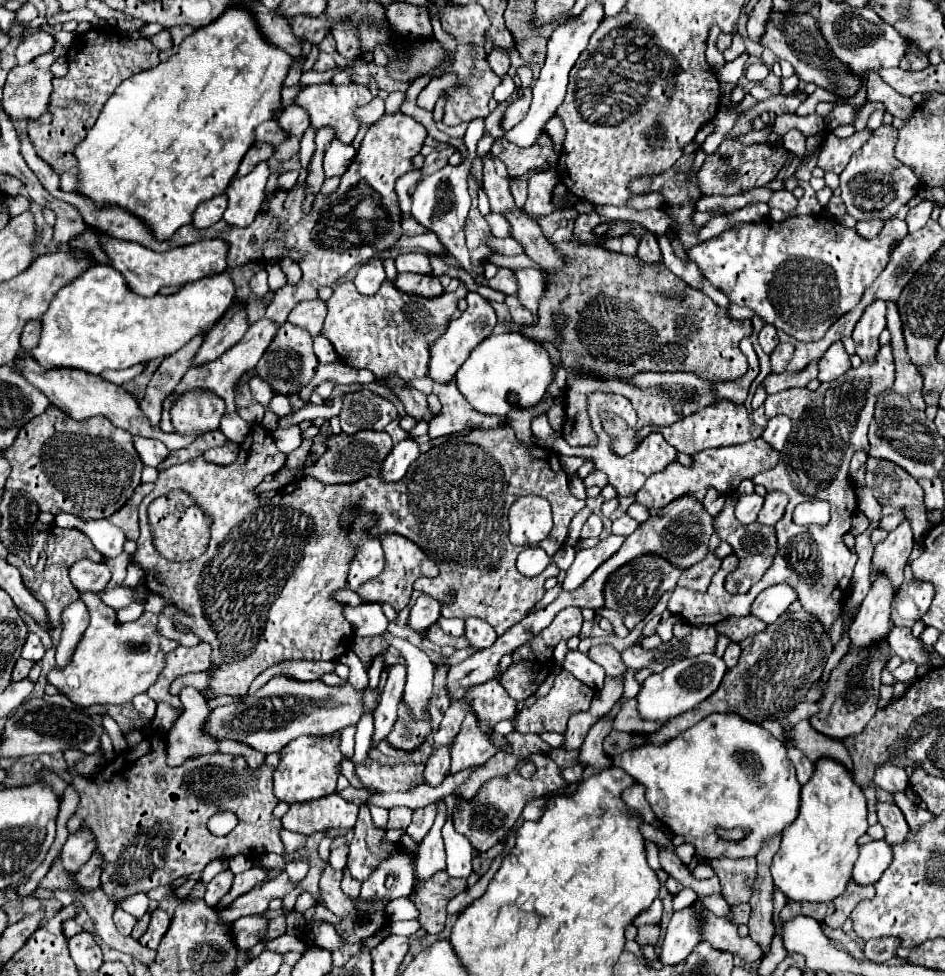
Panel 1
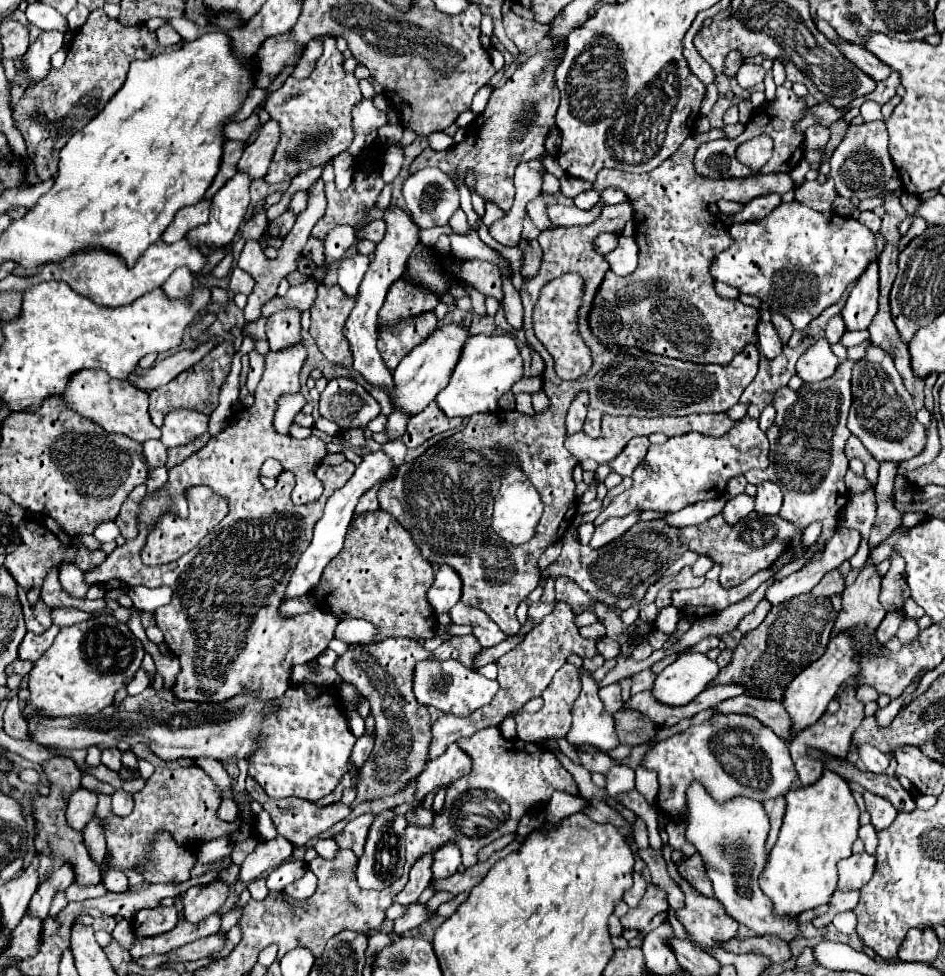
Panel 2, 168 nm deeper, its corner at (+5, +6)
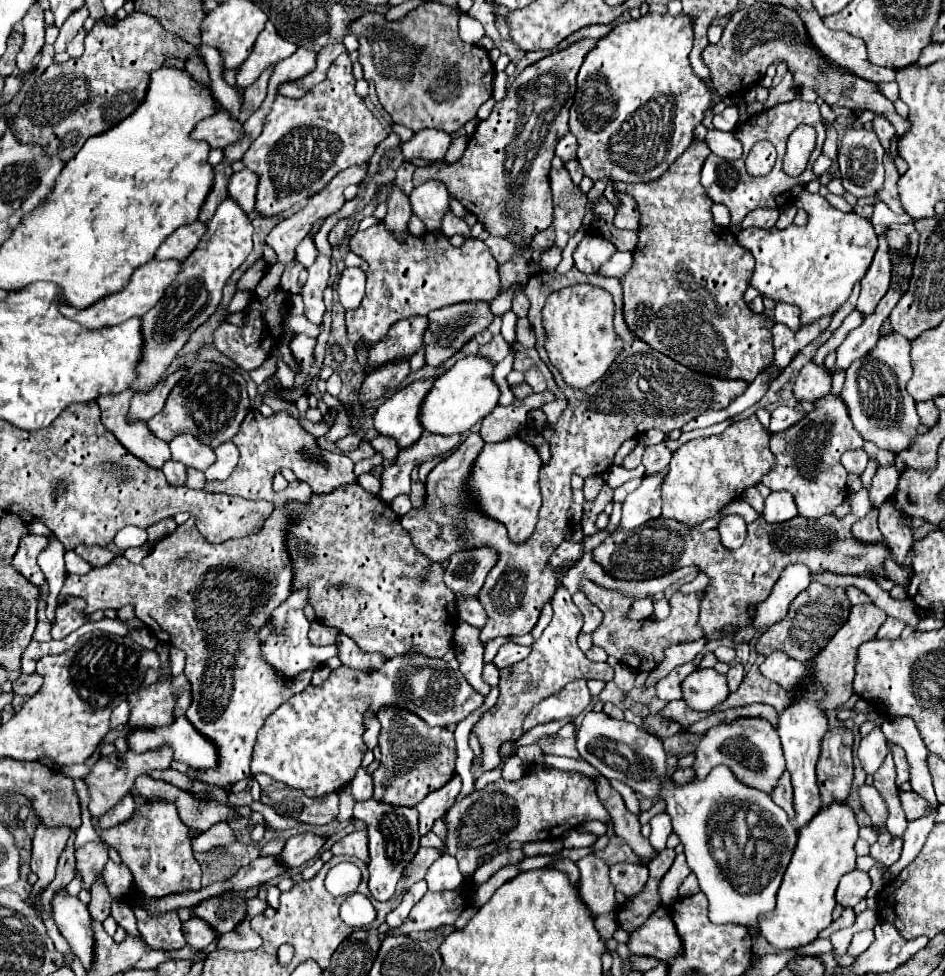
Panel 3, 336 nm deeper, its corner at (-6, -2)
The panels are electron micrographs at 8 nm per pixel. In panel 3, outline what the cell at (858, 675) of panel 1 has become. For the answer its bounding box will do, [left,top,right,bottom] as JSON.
[816,727,854,805]

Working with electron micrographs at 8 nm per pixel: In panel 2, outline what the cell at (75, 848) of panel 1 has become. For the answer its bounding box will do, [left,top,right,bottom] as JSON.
[67,787,97,831]

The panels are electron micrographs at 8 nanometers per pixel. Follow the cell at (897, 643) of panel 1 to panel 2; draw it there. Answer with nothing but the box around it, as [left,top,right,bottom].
[875,611,901,643]

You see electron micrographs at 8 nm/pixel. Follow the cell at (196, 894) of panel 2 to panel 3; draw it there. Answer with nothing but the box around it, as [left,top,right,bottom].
[182,915,216,949]

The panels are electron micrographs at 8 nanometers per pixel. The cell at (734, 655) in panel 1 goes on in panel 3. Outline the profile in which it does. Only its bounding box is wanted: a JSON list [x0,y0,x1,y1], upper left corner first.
[728,663,744,691]

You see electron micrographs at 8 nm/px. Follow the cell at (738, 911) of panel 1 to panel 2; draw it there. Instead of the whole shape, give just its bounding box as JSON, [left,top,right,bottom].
[662,844,739,951]

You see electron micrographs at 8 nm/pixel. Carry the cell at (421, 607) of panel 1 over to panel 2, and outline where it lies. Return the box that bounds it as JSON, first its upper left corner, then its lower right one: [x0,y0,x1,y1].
[427,567,461,613]

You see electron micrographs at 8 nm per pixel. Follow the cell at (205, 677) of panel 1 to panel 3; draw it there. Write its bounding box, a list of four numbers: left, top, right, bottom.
[170,647,184,677]

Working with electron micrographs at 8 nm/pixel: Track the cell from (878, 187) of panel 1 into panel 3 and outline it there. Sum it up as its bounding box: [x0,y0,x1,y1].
[838,129,886,199]

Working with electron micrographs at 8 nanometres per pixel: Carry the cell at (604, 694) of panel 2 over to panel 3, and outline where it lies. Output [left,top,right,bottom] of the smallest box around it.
[614,663,636,693]

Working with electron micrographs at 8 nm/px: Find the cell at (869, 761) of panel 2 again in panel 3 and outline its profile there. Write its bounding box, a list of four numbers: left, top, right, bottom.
[858,727,888,773]

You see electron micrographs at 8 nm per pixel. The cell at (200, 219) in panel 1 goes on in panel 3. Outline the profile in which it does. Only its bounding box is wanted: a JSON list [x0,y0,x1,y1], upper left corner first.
[156,221,206,261]

